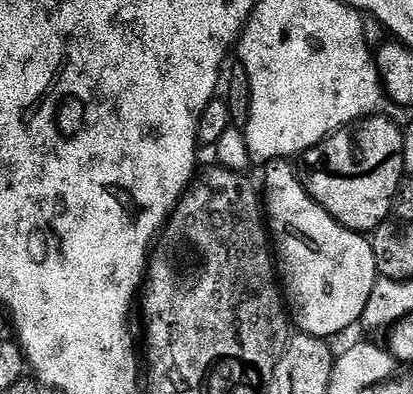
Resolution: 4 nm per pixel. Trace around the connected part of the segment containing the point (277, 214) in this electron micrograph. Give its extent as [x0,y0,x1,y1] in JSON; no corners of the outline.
[263,160,379,339]

